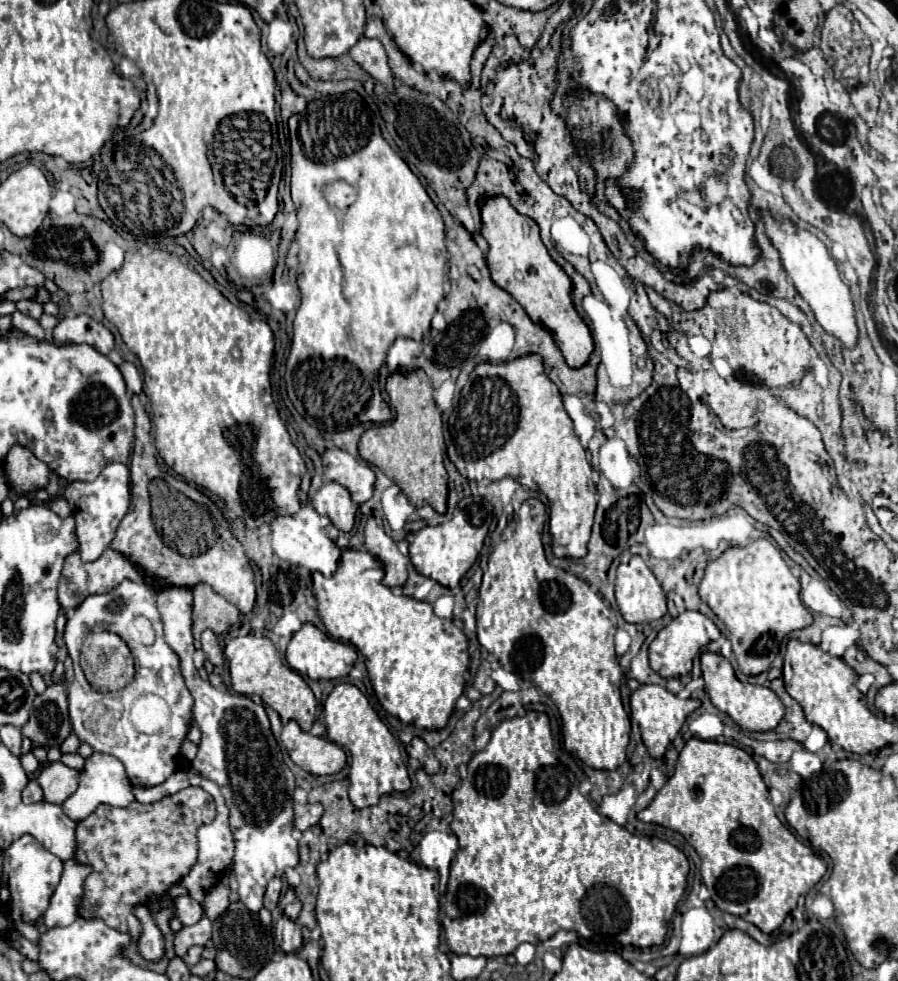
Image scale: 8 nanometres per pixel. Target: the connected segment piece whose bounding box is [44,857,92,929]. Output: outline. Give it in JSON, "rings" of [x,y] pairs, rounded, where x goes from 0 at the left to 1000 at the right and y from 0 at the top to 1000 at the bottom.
{"rings":[[[82,874],[71,880],[69,896],[56,916],[56,925],[49,931],[49,943],[73,945],[89,935],[89,918],[94,912],[94,898],[102,890],[100,882],[85,878]]]}

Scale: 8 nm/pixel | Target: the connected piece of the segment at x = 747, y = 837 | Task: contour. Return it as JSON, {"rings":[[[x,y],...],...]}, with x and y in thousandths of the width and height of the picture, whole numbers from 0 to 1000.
{"rings":[[[777,751],[766,753],[753,776],[751,790],[731,808],[728,817],[710,829],[710,835],[733,839],[762,851],[782,876],[780,892],[797,925],[840,941],[851,951],[866,947],[873,935],[886,925],[889,914],[898,912],[920,890],[920,878],[891,859],[884,849],[866,837],[855,802],[844,788],[844,780],[829,764],[817,759],[784,755]]]}

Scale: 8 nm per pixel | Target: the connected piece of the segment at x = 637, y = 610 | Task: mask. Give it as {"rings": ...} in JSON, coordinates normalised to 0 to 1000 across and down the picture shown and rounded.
{"rings":[[[715,568],[688,578],[686,615],[699,635],[724,635],[742,625],[742,607]]]}

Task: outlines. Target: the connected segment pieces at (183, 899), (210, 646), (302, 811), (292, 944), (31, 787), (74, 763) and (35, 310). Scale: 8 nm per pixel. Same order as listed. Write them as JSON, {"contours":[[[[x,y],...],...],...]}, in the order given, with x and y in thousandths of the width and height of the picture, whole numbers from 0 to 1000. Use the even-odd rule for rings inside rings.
{"contours":[[[[200,912],[194,916],[194,933],[203,939],[203,943],[216,943],[225,935],[225,925],[209,912]]],[[[229,641],[225,645],[225,664],[234,676],[238,676],[238,678],[249,676],[249,666],[247,666],[247,660],[243,655],[243,649],[234,641]]],[[[327,819],[327,843],[332,847],[341,847],[356,837],[359,829],[361,829],[361,825],[354,819],[350,819],[350,821],[347,819],[341,819],[341,821]]],[[[314,933],[310,937],[310,941],[305,943],[305,947],[307,947],[307,961],[312,963],[312,967],[316,971],[325,971],[325,969],[334,967],[334,963],[336,963],[336,949],[334,947],[336,945],[330,939]]],[[[38,794],[31,796],[31,800],[29,800],[27,808],[24,808],[24,817],[27,817],[27,819],[40,819],[40,817],[47,817],[47,804],[45,804],[45,800],[42,800]]],[[[70,769],[67,776],[81,784],[90,786],[95,779],[95,774],[88,769]]],[[[24,305],[24,307],[18,309],[18,313],[20,313],[20,317],[24,317],[24,319],[38,323],[38,325],[45,325],[45,321],[49,319],[47,309],[42,309],[40,305]]]]}

